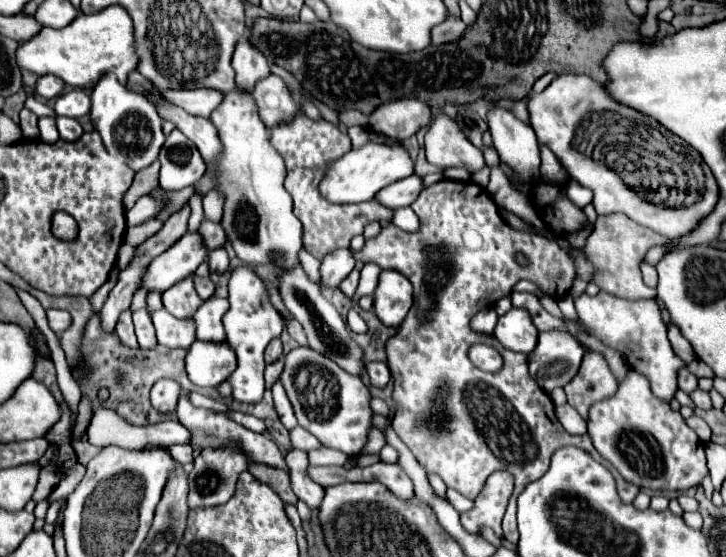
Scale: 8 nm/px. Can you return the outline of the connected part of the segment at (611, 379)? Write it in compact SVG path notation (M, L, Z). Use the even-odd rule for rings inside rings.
M586 351L580 371L576 377L564 387L568 395L568 403L586 419L592 403L608 399L616 393L618 381L610 371L602 353Z

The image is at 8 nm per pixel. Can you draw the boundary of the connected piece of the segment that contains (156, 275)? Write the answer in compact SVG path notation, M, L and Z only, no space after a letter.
M198 231L186 233L166 253L162 253L150 263L148 271L144 273L142 287L146 287L148 291L162 293L174 283L192 275L198 269L198 265L206 259L208 247L204 243L204 237Z

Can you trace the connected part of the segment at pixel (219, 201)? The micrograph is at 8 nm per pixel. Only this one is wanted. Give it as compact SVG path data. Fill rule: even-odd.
M210 191L204 197L204 217L212 219L212 221L220 221L222 219L222 205L224 205L222 193L216 191L216 195L214 195L214 191Z

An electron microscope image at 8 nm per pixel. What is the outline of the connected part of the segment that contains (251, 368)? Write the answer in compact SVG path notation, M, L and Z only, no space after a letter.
M236 267L230 277L230 311L224 315L224 327L226 327L226 341L232 345L238 357L238 367L230 375L230 383L234 389L234 399L242 403L258 403L264 395L264 349L270 343L270 339L280 337L284 325L280 313L272 307L268 293L260 281L260 277L254 273L252 267Z

